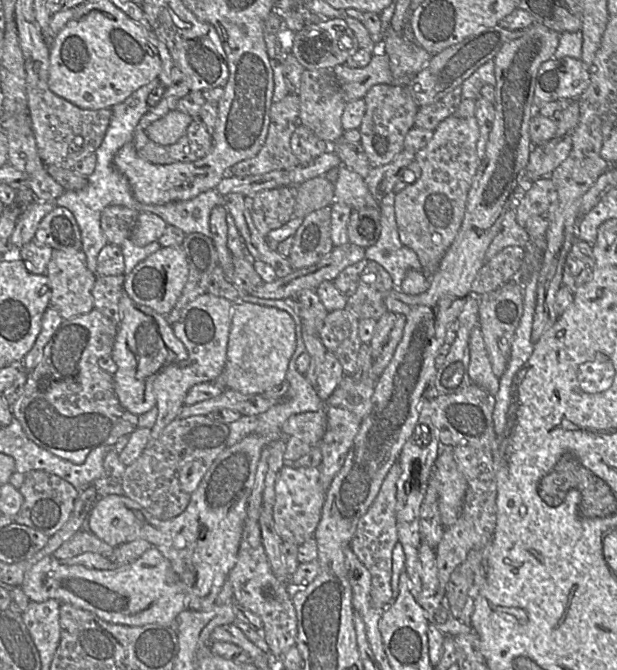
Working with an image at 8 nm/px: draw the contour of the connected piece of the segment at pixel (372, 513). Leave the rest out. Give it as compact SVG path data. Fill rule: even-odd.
M395 463L387 474L380 491L357 524L355 535L350 543L359 562L368 570L371 575L371 601L372 604L381 610L387 608L394 600L391 587L392 578L392 554L398 544L397 534L397 481L402 473L398 463Z

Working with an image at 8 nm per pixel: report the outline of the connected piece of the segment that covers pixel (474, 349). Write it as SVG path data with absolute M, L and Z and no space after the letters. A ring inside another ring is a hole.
M475 327L469 340L470 362L468 373L473 384L492 396L499 391L499 377L495 375L480 328Z

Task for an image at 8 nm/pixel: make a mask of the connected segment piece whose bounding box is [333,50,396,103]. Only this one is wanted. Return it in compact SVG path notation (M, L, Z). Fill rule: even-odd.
M382 50L373 54L370 63L363 68L339 65L333 68L346 103L363 99L367 92L378 84L396 82L391 70L389 58Z

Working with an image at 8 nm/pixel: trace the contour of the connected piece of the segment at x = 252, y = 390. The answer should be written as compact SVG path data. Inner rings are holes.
M250 302L234 303L226 364L218 378L220 384L242 394L262 395L286 380L296 346L297 326L288 312Z

